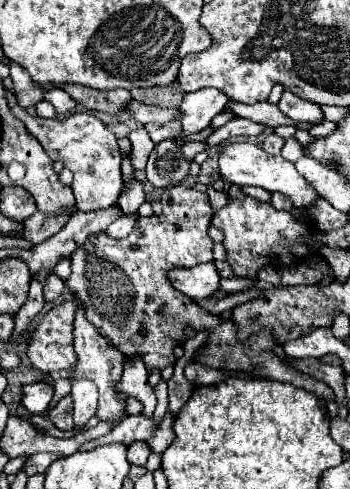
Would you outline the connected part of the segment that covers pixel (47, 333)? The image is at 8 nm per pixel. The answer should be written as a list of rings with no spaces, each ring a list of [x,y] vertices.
[[[63,302],[47,312],[27,342],[31,364],[43,372],[59,372],[77,362],[73,352],[75,302]]]

